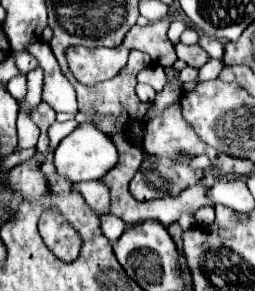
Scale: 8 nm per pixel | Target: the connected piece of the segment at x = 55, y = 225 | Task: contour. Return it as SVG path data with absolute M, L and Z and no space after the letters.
M51 209L43 211L39 219L39 233L61 261L73 261L79 255L82 240L63 215Z

